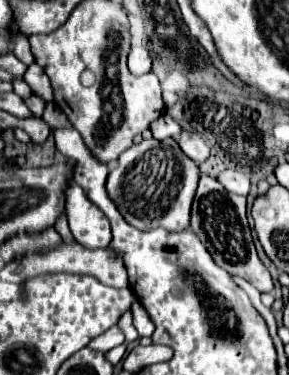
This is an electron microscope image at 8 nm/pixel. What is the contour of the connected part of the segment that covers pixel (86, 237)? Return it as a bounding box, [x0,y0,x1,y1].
[66,187,110,249]

